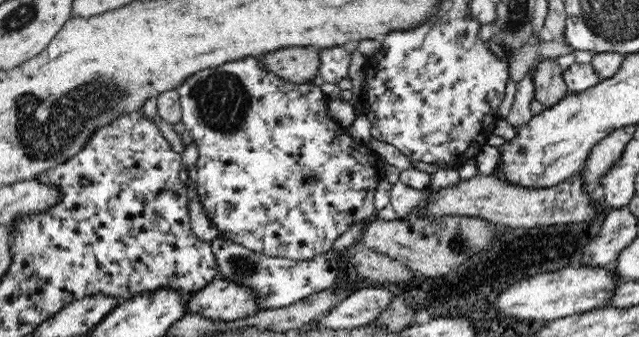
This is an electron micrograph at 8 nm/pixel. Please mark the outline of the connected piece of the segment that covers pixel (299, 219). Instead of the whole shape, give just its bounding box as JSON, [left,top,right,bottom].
[176,56,384,261]

